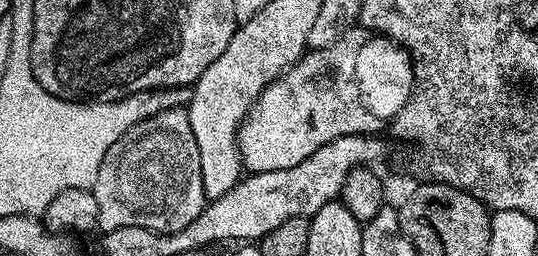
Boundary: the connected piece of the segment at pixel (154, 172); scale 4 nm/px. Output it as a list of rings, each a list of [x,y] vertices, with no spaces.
[[[188,109],[161,110],[119,136],[107,148],[91,189],[99,204],[97,225],[102,231],[138,226],[170,234],[187,228],[207,205],[199,144],[191,132]]]

